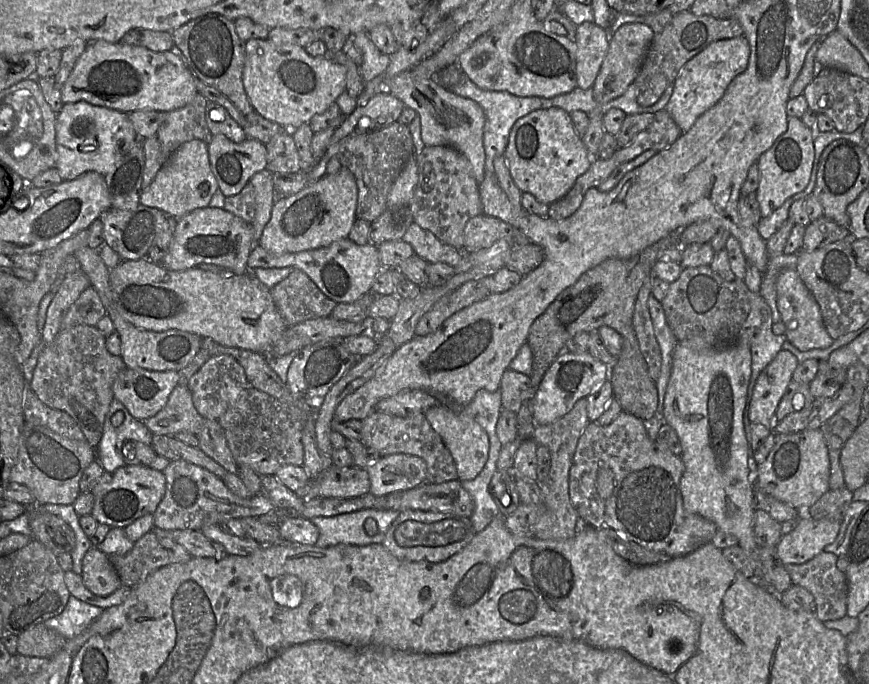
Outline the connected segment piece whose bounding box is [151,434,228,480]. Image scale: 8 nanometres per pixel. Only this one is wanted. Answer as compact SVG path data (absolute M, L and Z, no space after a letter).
M154 435L151 447L158 456L164 457L169 461L183 460L199 467L202 467L223 480L228 473L224 467L208 457L198 447L189 446L173 436Z

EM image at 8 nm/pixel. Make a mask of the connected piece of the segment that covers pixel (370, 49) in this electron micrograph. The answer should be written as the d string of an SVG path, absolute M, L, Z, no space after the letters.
M358 32L351 39L362 56L358 71L363 81L369 82L382 75L390 63L389 56L378 50L368 32Z

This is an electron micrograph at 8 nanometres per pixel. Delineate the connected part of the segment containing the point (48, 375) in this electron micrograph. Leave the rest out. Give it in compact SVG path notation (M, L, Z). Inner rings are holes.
M77 325L60 331L50 344L43 344L29 388L46 406L66 412L81 428L86 441L96 449L102 438L105 417L114 399L113 382L125 368L121 356L109 353L106 337L95 326ZM71 399L76 399L93 414L96 423L92 427L88 427L76 415L70 405Z

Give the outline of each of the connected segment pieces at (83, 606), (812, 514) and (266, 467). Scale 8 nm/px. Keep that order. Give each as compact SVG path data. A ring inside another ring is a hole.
M71 595L64 611L43 623L69 640L82 633L103 611Z
M846 487L829 490L806 510L806 515L814 520L833 520L841 523L852 501L853 492Z
M248 387L217 421L225 432L228 447L238 466L248 466L260 476L275 475L284 465L303 466L302 432L306 416L298 408Z

